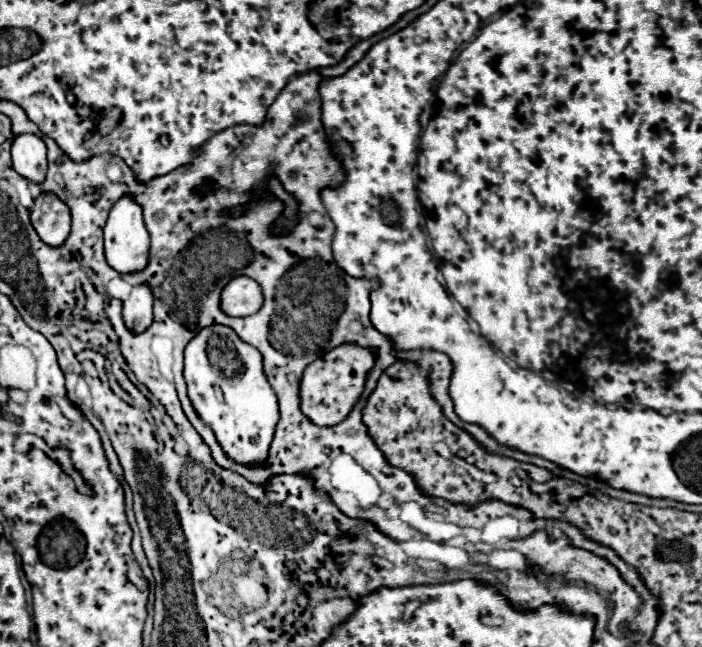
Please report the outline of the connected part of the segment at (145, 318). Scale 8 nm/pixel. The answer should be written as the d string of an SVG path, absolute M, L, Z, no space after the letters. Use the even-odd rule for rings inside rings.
M146 284L132 288L122 310L124 324L132 334L140 334L152 324L152 302L152 290Z

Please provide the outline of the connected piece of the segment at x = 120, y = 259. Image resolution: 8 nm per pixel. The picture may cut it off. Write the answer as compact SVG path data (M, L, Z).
M120 198L114 208L110 210L108 222L104 226L104 254L110 268L114 268L120 274L132 274L140 272L148 266L148 250L150 250L150 236L146 230L146 224L142 220L142 208L130 198Z

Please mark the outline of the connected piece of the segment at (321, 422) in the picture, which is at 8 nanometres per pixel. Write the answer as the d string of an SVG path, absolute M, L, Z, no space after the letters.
M342 344L340 348L334 348L332 352L320 356L320 360L314 360L302 376L302 412L318 426L334 426L342 422L360 398L366 374L370 372L374 358L376 356L372 356L368 348L356 348L356 344Z

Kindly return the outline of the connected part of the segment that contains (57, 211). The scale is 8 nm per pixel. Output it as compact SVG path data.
M40 194L40 200L30 212L30 220L40 240L48 246L60 246L70 234L68 206L52 194Z

